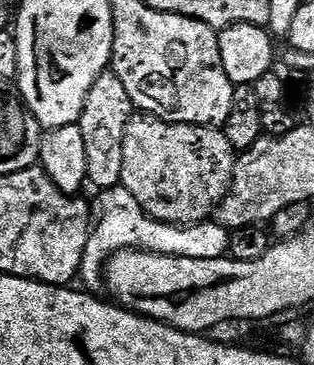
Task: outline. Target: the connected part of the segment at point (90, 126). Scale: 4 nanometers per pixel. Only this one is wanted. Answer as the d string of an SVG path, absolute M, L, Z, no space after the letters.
M110 70L102 72L97 78L97 82L93 82L93 90L89 90L89 94L85 98L85 106L81 110L81 118L78 122L81 134L85 138L87 179L90 187L95 187L95 190L120 187L121 165L125 163L125 130L129 126L132 115L133 105L121 78L117 78L117 74Z

